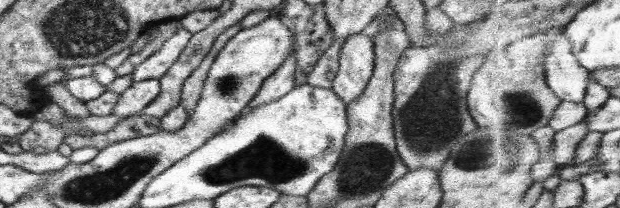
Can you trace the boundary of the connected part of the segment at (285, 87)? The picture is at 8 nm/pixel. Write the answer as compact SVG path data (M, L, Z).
M291 53L289 59L285 59L285 61L273 71L273 75L269 75L269 77L263 81L263 85L261 85L255 98L241 111L241 116L258 105L281 99L283 95L287 95L289 91L292 91L297 86L295 84L295 62L297 62L295 55L296 53Z

